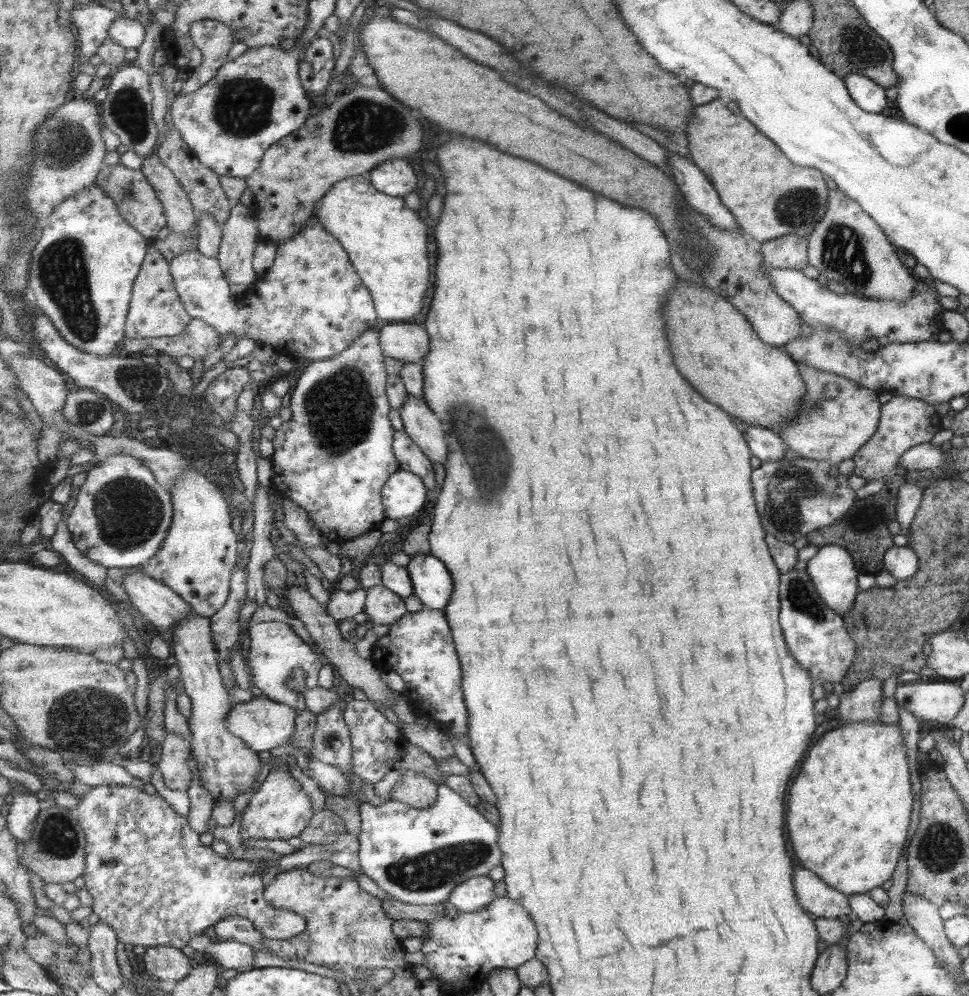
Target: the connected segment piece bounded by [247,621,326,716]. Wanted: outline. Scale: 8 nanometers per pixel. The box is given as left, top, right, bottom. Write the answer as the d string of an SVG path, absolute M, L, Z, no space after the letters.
M260 622L251 626L248 634L251 645L247 657L247 672L251 672L252 681L255 686L269 699L297 708L297 716L303 714L307 710L307 706L305 706L305 694L291 690L287 682L292 678L291 674L297 668L300 668L306 675L304 680L306 688L315 688L319 684L320 670L326 662L320 651L315 650L307 642L303 642L303 638L295 634L295 630L285 622Z

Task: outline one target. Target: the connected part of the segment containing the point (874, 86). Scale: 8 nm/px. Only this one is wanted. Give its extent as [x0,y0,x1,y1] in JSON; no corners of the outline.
[842,72,887,114]

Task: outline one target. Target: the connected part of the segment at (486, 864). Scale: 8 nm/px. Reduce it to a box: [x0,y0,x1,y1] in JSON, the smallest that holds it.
[360,784,504,905]

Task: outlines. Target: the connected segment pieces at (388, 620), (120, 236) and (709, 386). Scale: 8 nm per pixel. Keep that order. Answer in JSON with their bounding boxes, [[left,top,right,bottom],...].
[[364,584,407,625],[29,184,152,357],[667,282,806,432]]

